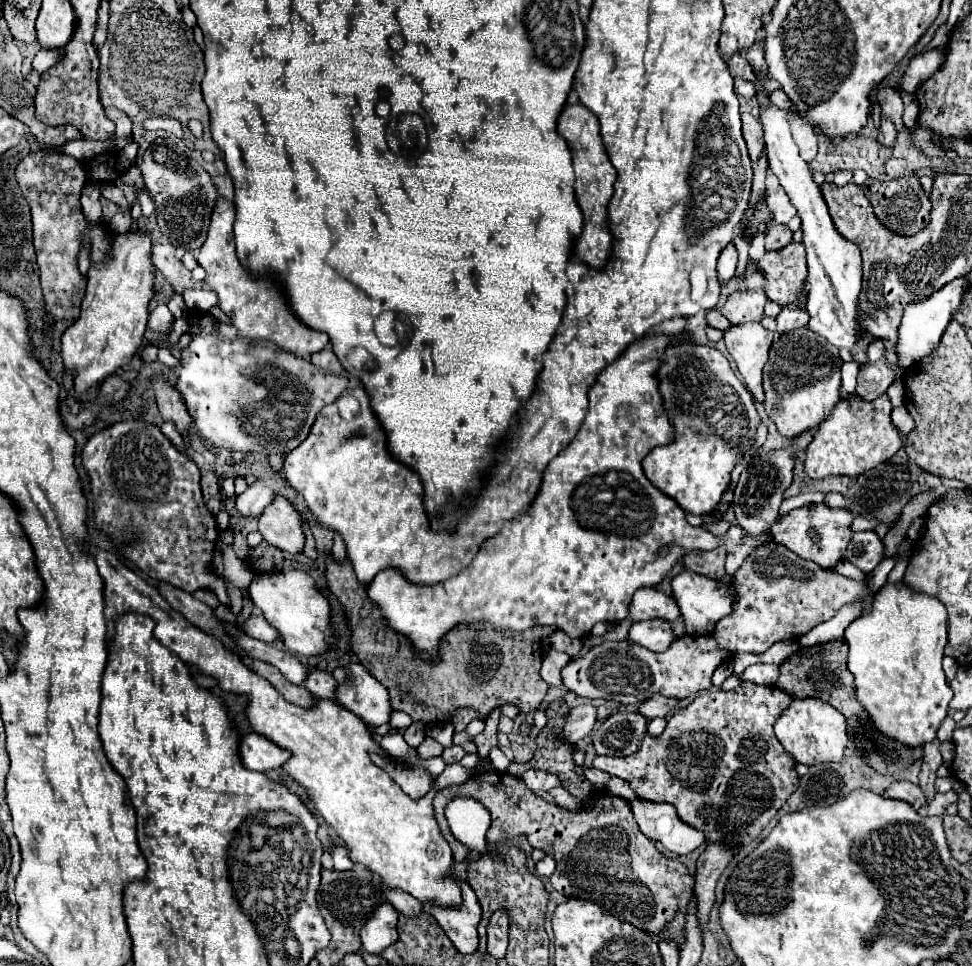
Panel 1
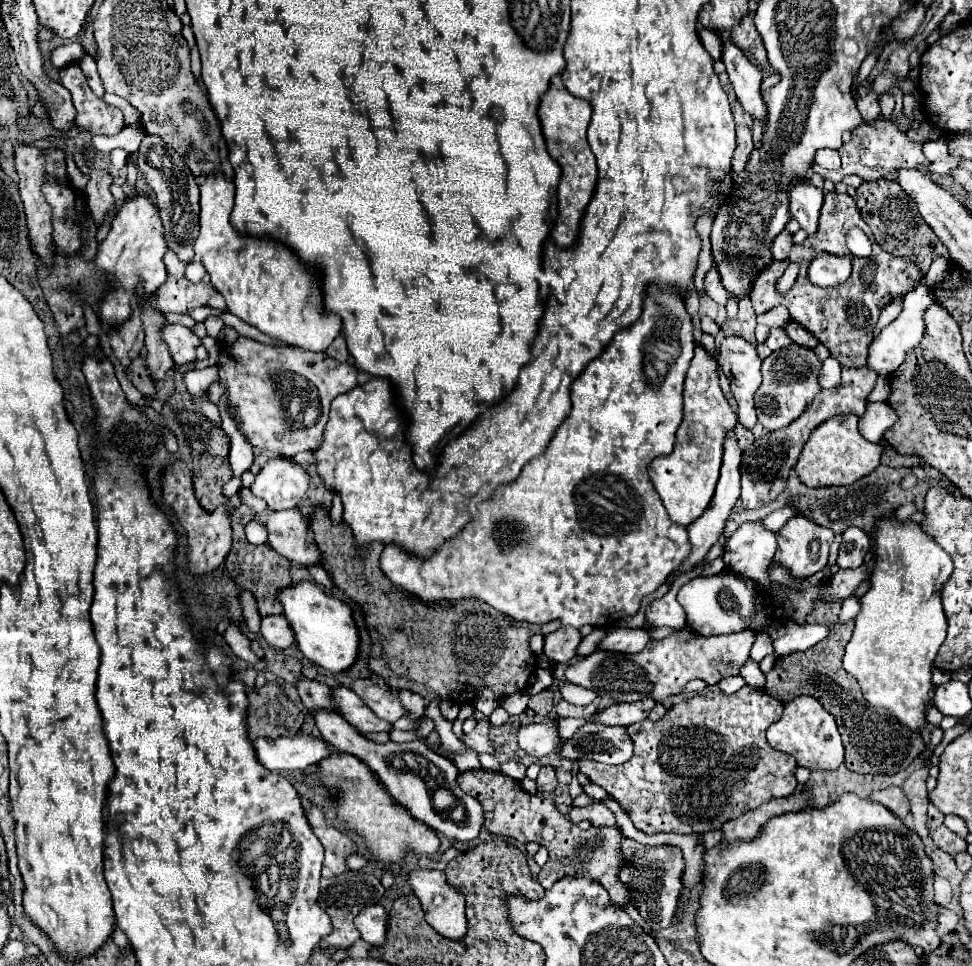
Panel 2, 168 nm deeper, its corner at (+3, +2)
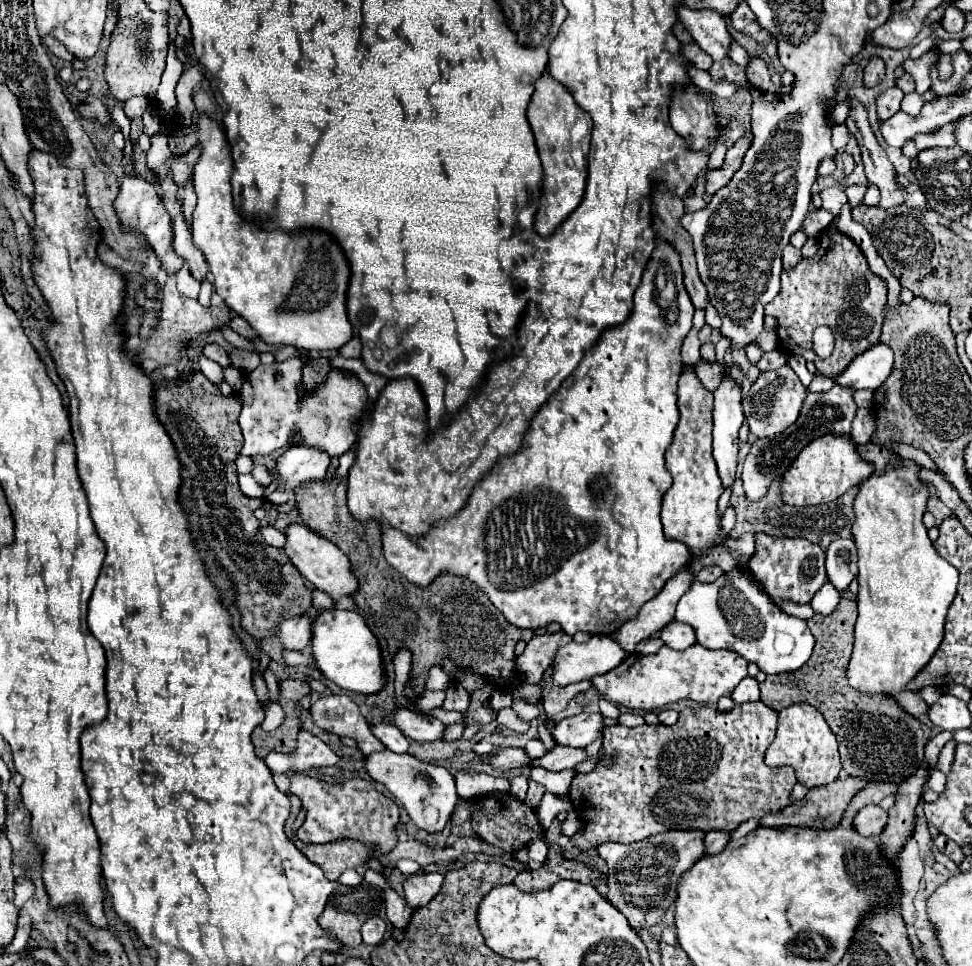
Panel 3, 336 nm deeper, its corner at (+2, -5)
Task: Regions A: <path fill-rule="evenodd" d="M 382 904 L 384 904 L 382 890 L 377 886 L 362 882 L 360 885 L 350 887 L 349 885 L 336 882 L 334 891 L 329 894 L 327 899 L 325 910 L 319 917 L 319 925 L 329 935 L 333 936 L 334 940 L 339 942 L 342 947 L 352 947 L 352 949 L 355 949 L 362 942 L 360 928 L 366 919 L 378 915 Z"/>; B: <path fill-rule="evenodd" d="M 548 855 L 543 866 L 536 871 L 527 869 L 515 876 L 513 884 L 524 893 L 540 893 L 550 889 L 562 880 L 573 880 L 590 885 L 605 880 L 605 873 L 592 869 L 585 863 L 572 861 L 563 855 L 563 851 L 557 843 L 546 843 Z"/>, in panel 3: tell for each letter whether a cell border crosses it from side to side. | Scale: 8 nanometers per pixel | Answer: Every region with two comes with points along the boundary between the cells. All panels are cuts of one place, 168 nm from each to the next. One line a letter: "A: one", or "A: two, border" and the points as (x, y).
A: one
B: one

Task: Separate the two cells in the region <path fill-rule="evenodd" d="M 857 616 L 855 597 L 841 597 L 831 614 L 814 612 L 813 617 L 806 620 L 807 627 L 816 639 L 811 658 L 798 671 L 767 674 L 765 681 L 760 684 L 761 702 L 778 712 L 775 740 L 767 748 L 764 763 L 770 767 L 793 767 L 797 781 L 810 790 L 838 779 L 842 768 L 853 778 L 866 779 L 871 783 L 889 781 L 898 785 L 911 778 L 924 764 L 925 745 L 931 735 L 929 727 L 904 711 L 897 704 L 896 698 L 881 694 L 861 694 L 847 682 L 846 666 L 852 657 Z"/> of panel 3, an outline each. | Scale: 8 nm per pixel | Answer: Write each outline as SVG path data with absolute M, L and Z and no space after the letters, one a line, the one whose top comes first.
M841 597L839 604L831 614L821 615L821 613L814 612L813 617L806 620L807 627L816 639L811 658L798 671L767 674L765 681L760 684L760 700L775 712L782 711L798 702L809 703L822 713L827 725L835 734L839 744L842 768L850 777L866 779L871 783L889 781L898 785L907 778L911 778L911 775L914 775L924 764L925 745L930 740L931 731L915 716L904 711L897 704L896 698L881 694L861 694L847 682L846 666L852 657L854 625L857 616L858 605L855 597L852 599Z
M798 702L782 711L778 711L778 724L775 740L767 748L764 763L770 767L791 766L795 771L797 781L808 789L832 783L838 779L842 762L839 744L835 734L827 725L822 713L809 705Z

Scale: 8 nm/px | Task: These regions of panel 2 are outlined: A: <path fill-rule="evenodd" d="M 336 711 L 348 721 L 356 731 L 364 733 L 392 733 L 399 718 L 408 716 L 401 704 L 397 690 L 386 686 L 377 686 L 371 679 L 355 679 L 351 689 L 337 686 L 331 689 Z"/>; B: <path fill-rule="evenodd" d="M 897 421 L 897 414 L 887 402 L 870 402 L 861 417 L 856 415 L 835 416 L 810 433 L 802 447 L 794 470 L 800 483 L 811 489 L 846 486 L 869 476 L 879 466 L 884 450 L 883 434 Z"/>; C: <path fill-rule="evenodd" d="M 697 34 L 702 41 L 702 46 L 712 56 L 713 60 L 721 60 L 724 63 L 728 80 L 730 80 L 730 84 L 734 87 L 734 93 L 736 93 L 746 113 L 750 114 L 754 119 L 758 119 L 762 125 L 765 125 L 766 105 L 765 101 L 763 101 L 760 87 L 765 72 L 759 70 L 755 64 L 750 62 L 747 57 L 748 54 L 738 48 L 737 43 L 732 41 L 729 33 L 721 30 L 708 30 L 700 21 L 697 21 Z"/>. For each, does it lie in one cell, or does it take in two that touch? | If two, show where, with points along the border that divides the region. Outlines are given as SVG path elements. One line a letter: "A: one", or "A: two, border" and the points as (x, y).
A: two, border (350, 689), (377, 715), (392, 723)
B: two, border (859, 417), (857, 430), (869, 441), (883, 442)
C: two, border (717, 31), (716, 33), (721, 41), (721, 59)

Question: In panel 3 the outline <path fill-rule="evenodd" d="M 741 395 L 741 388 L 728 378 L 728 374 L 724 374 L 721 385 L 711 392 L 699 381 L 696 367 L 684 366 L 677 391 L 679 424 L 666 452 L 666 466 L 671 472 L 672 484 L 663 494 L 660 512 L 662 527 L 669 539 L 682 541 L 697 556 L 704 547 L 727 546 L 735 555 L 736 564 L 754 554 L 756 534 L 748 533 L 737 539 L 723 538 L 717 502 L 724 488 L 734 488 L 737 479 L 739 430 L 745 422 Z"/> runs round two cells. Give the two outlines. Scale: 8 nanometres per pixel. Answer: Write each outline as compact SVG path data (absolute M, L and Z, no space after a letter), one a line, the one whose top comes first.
M687 365L682 369L678 382L677 407L679 407L679 424L675 428L673 443L667 448L666 466L671 472L672 484L662 498L660 519L669 539L685 543L691 553L699 556L704 547L727 546L735 555L736 564L742 558L754 554L756 534L748 533L739 538L723 538L721 520L717 511L717 502L724 492L717 470L717 463L712 453L712 432L714 427L713 392L706 389L697 377L696 367Z
M724 374L721 385L713 392L715 402L713 406L714 427L712 432L712 453L717 463L717 470L722 481L723 487L734 488L737 479L737 461L739 455L739 430L742 427L744 414L742 410L741 388Z

